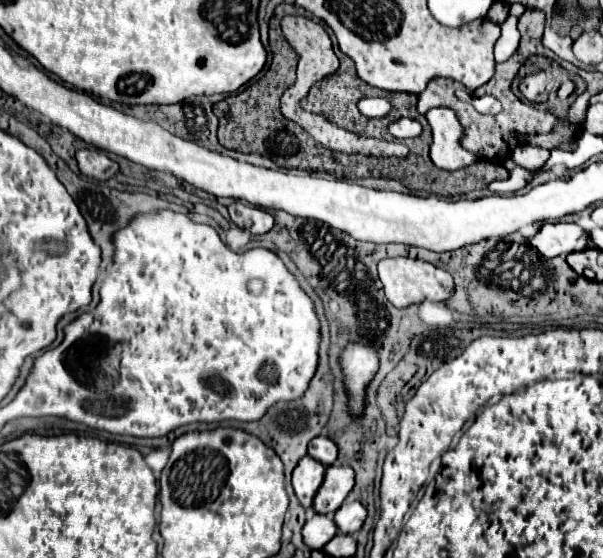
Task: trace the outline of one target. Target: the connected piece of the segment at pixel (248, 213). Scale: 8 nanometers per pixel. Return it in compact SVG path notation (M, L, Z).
M236 201L228 207L230 211L230 219L240 227L240 229L246 229L254 235L264 235L272 229L274 225L274 219L272 215L266 211L266 209L260 209L260 207L254 207L254 205L248 205L244 201Z

